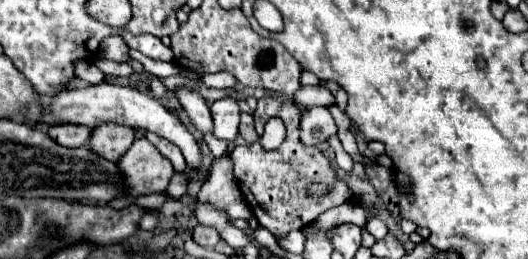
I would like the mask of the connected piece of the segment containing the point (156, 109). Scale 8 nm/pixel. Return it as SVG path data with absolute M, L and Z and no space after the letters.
M101 82L97 86L87 86L83 90L65 90L57 96L53 96L51 112L59 122L85 124L89 128L93 128L101 122L117 122L117 124L123 124L123 126L143 128L143 130L155 132L161 138L179 146L179 150L183 152L183 156L187 160L187 168L197 170L197 168L203 166L203 156L201 156L201 150L199 150L199 144L197 144L195 136L181 124L181 120L175 114L171 114L165 106L161 106L159 100L139 92L137 88L113 86L113 84L107 84L107 82Z

